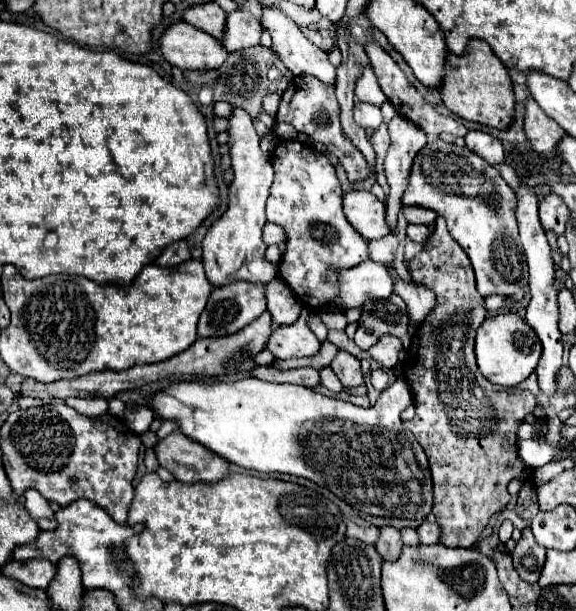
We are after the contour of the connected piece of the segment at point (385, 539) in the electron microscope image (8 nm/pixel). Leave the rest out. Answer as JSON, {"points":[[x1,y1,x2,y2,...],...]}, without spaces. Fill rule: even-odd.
{"points":[[383,527,375,549,379,551,383,561,395,561,401,555,401,549,403,549,401,533,397,529,393,529,393,527]]}

